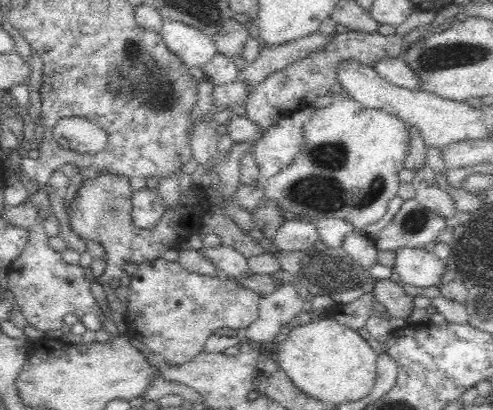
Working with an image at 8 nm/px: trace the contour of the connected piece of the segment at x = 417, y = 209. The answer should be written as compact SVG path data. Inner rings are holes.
M408 199L373 243L377 251L396 251L402 246L426 247L432 245L446 227L446 218L425 209L418 201Z

